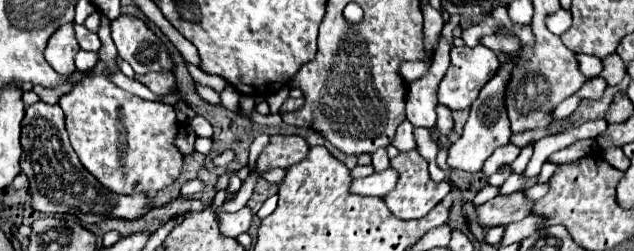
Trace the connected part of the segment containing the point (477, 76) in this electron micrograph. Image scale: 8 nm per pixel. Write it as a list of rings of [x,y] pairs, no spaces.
[[[484,45],[452,47],[452,51],[450,51],[450,67],[448,67],[446,75],[442,77],[442,81],[438,85],[438,101],[442,105],[450,107],[452,111],[470,107],[472,101],[478,97],[480,89],[488,83],[488,77],[492,77],[492,73],[496,73],[498,67],[500,67],[498,55],[492,49],[484,47]]]

